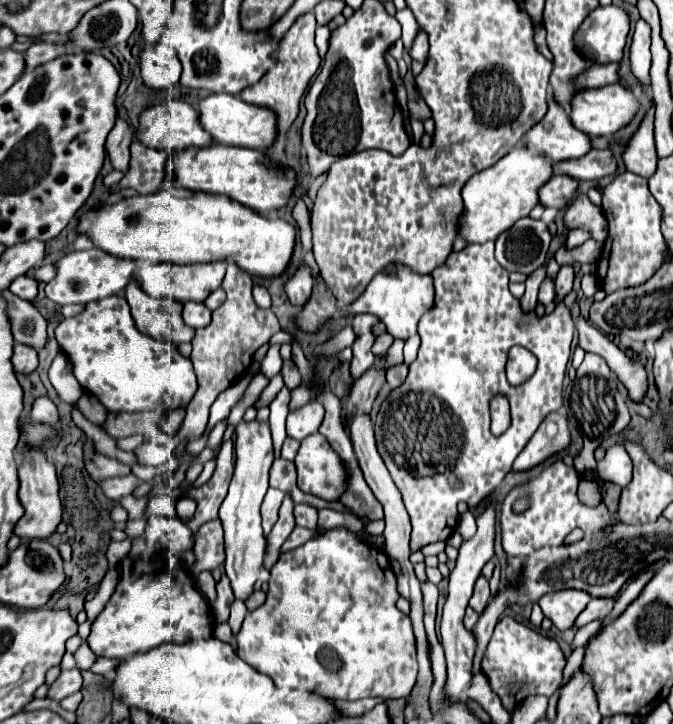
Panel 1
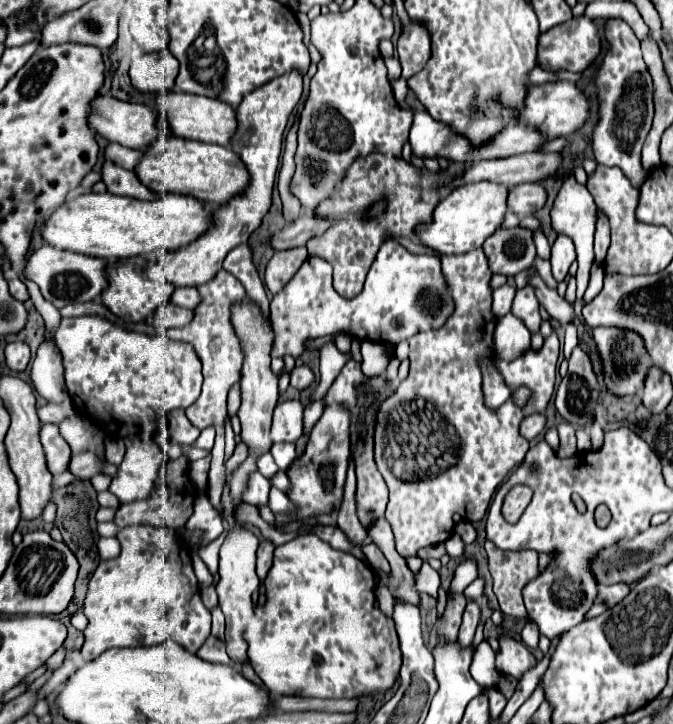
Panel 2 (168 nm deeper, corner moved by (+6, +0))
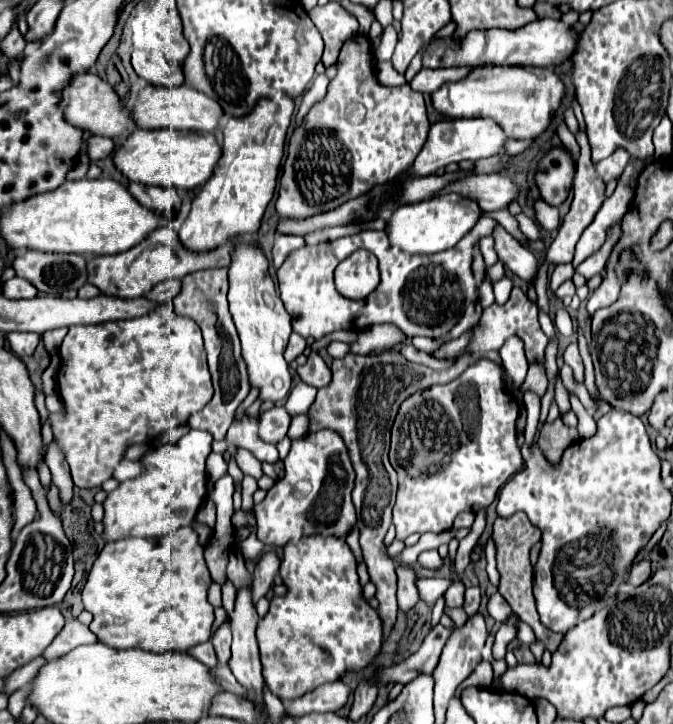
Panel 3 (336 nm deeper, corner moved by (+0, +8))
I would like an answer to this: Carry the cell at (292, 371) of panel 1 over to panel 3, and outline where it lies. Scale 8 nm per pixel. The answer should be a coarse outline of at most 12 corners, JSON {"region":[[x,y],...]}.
{"region":[[316,352],[298,368],[306,384],[324,388],[332,380],[330,368]]}

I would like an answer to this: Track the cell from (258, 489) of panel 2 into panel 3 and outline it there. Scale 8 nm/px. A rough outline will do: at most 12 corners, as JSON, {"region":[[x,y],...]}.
{"region":[[246,450],[236,452],[236,464],[248,476],[262,476],[261,462]]}

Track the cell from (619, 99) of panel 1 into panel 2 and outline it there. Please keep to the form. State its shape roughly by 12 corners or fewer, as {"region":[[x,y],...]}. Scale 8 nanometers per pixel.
{"region":[[572,82],[528,88],[520,124],[570,136],[590,116]]}

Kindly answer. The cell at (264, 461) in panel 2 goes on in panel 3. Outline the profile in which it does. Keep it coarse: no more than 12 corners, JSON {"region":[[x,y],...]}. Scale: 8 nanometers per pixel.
{"region":[[234,418],[226,442],[258,460],[278,462],[274,444],[258,436],[258,418]]}

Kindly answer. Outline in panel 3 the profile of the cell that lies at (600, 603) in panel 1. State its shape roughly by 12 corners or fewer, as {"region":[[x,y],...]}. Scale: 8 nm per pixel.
{"region":[[650,560],[636,562],[632,582],[640,586],[650,578]]}

